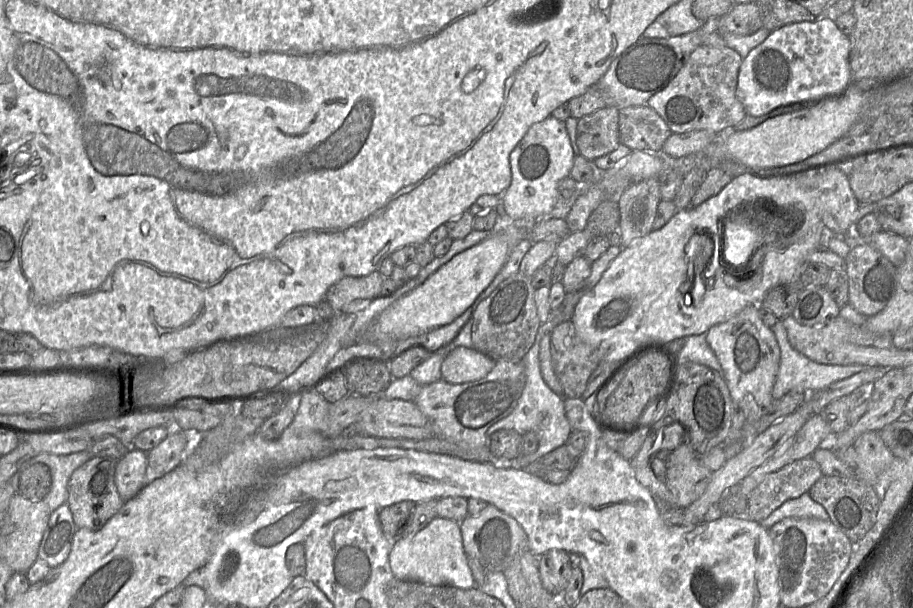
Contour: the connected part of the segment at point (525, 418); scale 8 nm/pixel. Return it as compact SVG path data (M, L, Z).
M542 324L538 329L535 342L522 362L525 366L526 371L526 385L523 393L518 401L517 406L512 413L492 425L487 430L487 436L490 438L491 435L500 430L516 430L521 435L528 432L533 432L538 437L538 448L535 453L531 455L520 455L516 459L516 466L521 469L526 468L533 462L542 459L545 455L553 452L557 448L566 445L573 428L571 427L565 413L565 400L566 397L558 396L545 382L541 369L540 369L540 343L543 337Z

